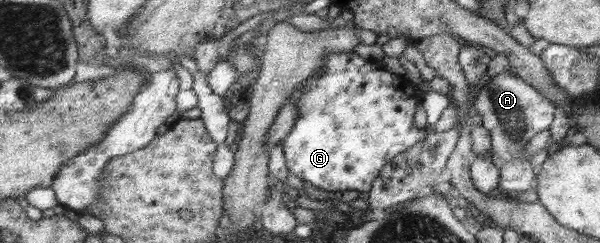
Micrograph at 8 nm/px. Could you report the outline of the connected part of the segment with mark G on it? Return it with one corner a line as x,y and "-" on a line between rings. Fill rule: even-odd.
354,52
330,53
323,57
321,64
316,75
303,82
300,94
290,94
289,99
296,103
298,117
282,140
286,169
292,175
311,183
312,187
324,191
368,192
372,180
378,177
384,164
426,137
424,129
416,131
412,125
412,115
418,105
416,91
406,81
406,77
396,77
396,74
376,67
372,69
368,61

